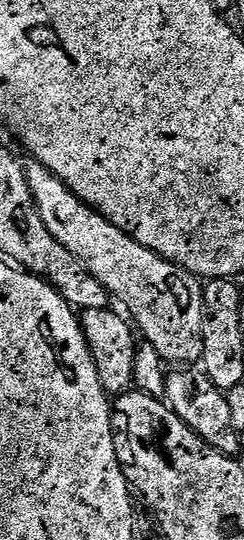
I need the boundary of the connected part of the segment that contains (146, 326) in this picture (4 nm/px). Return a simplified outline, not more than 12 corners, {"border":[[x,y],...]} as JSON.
{"border":[[44,165],[45,227],[162,361],[205,355],[202,281],[135,242]]}

